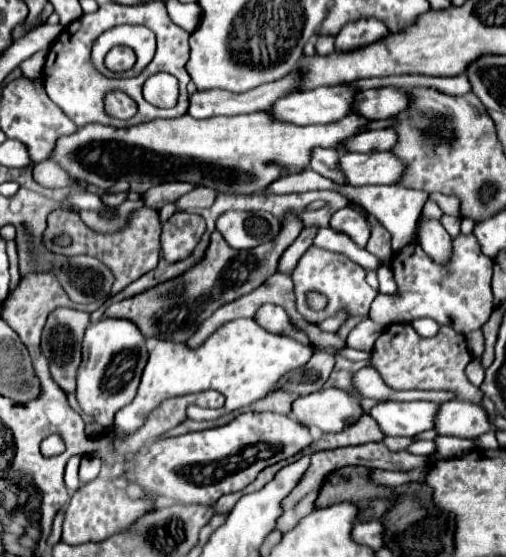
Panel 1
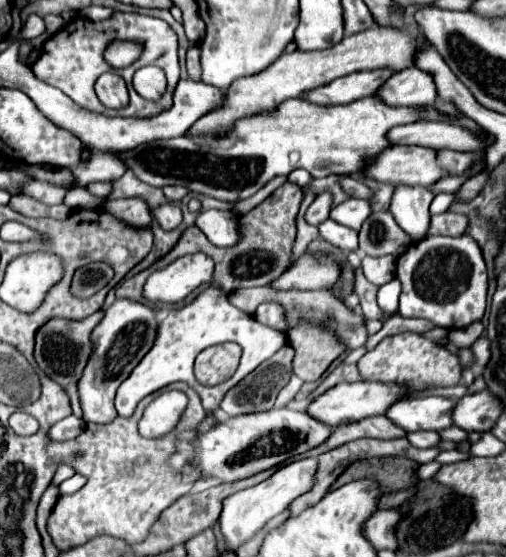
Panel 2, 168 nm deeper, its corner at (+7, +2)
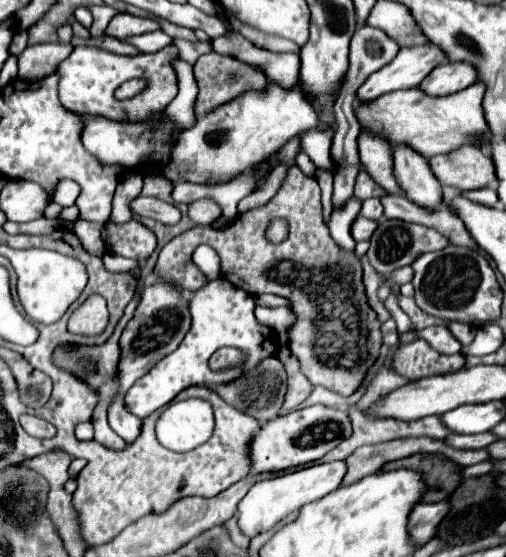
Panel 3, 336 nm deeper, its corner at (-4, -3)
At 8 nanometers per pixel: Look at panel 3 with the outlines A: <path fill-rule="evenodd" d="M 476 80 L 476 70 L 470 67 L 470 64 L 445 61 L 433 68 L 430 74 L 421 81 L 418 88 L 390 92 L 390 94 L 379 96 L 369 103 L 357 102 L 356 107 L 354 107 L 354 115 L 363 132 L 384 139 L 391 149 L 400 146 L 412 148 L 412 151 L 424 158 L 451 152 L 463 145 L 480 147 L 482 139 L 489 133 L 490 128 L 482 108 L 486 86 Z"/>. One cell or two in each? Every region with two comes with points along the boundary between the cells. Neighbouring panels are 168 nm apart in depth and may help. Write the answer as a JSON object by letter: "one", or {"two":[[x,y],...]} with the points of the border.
{"A":{"two":[[475,80],[459,91],[442,96],[426,95],[417,89]]}}

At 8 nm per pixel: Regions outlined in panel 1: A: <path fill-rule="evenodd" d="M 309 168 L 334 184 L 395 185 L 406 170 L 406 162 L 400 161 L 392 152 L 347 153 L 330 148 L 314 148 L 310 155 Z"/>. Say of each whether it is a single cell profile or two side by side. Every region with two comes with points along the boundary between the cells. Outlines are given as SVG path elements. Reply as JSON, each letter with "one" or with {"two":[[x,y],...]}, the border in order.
{"A":{"two":[[341,152],[338,157],[337,167],[344,175],[346,183]]}}

